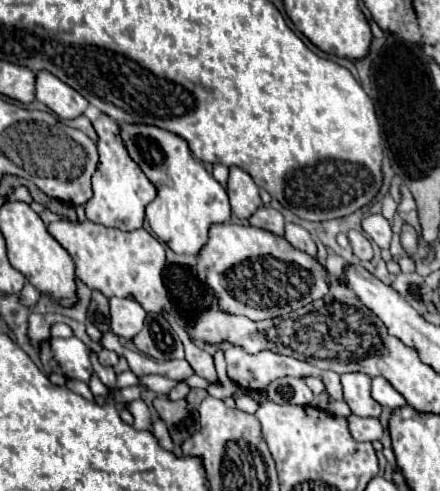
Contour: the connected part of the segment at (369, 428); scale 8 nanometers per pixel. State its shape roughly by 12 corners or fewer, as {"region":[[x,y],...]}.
{"region":[[347,416],[351,436],[375,442],[383,434],[377,418]]}

